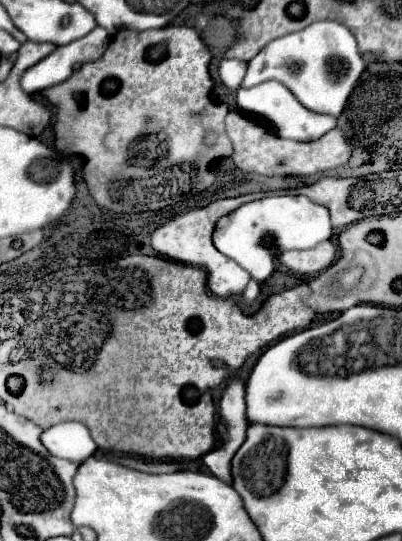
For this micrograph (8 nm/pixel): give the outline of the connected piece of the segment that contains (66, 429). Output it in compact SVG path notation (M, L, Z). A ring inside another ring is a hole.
M61 422L47 428L41 434L41 444L49 450L49 454L75 464L85 462L97 452L97 444L93 442L87 426L81 422Z

